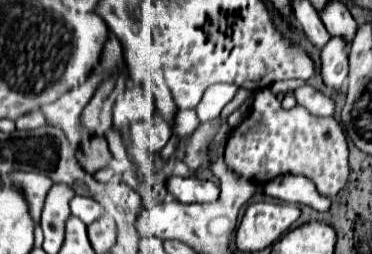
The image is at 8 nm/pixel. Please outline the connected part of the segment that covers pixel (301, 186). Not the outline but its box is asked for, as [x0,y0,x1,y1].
[264,175,332,211]

